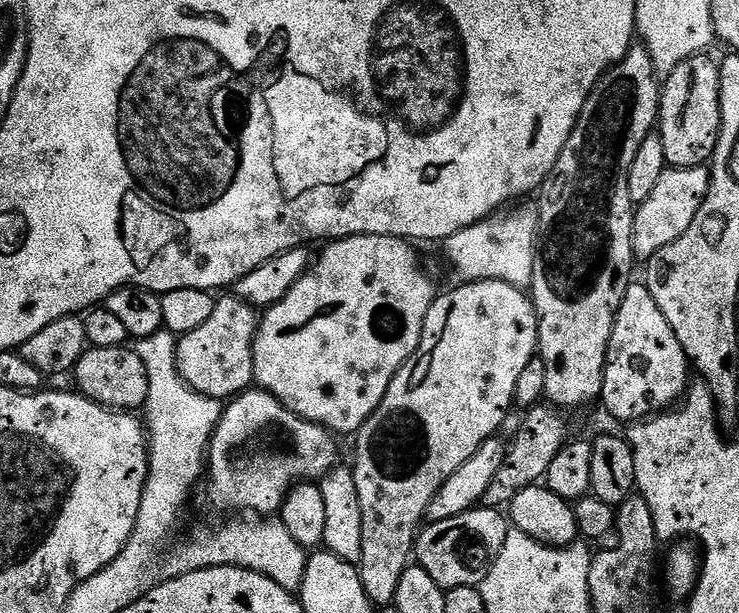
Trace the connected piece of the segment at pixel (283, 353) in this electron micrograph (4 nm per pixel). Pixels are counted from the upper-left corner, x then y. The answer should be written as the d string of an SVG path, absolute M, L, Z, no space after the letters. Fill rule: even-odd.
M347 236L341 240L325 243L321 248L324 249L318 252L312 263L308 265L302 278L294 282L290 294L286 294L282 302L267 309L259 317L254 338L254 380L263 391L278 398L278 402L282 402L286 410L298 414L304 420L321 424L333 434L341 434L340 432L355 434L372 417L374 410L378 410L382 398L386 398L386 390L390 390L390 382L394 382L398 370L402 370L405 362L418 350L426 314L430 314L430 306L437 298L438 289L435 282L424 273L424 268L420 265L420 256L412 249L415 247L399 236Z

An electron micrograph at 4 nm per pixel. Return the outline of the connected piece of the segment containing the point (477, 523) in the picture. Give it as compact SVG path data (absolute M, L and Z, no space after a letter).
M477 506L471 508L468 512L458 514L454 518L446 518L442 522L431 522L421 531L420 535L416 537L416 546L414 549L415 559L418 561L419 567L426 570L426 574L430 574L430 578L434 578L434 582L438 582L438 586L445 590L449 588L457 588L458 586L470 586L471 588L479 586L484 581L486 574L490 574L490 570L494 566L494 562L498 558L498 554L502 554L502 546L506 542L510 531L510 520L507 515L499 508L486 508L483 506Z

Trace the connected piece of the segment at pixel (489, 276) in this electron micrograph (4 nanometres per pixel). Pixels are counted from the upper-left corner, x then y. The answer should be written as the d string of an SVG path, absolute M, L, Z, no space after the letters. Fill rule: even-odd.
M535 207L507 212L479 220L474 226L458 230L458 234L450 234L442 241L442 248L453 270L461 276L461 281L497 280L515 288L531 289L540 235L540 214Z

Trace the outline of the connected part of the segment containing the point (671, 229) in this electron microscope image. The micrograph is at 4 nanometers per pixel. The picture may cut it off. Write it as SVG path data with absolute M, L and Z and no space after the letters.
M707 167L665 168L650 198L639 204L632 217L633 257L637 261L647 262L651 256L658 254L658 250L662 250L662 246L670 246L670 242L678 242L678 238L686 234L690 222L694 222L694 214L698 214L698 206L702 206L710 184L711 174Z

